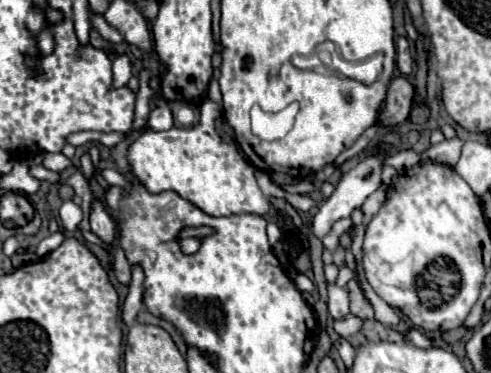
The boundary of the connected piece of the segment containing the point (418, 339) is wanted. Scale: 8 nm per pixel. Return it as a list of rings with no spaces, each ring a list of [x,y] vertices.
[[[416,329],[406,331],[406,333],[404,333],[404,337],[406,337],[406,341],[408,341],[408,343],[412,343],[412,345],[416,345],[416,347],[430,347],[430,343],[432,343],[428,335],[424,335],[424,333],[416,331]]]

